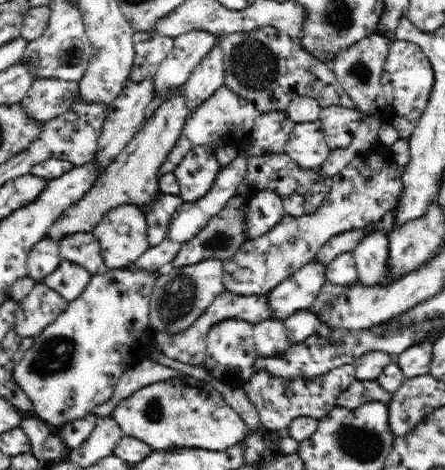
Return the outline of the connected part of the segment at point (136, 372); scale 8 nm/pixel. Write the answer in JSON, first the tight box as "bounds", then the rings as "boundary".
{"bounds":[91,358,182,419],"boundary":[[[150,358],[136,361],[116,381],[111,397],[97,405],[95,409],[91,409],[91,412],[97,416],[97,419],[109,418],[116,405],[125,397],[135,393],[137,389],[151,385],[153,382],[171,379],[179,375],[182,375],[181,371],[154,362]]]}

